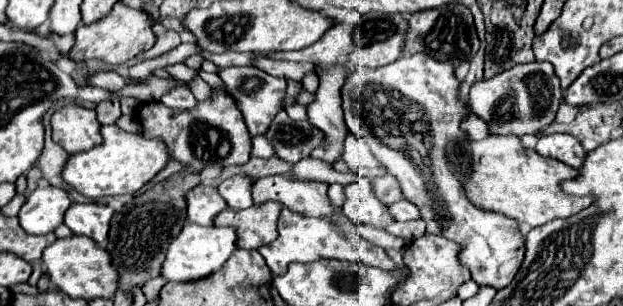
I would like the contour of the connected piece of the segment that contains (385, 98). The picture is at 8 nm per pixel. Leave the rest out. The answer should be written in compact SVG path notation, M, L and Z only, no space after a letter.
M427 54L403 56L381 68L357 68L347 76L347 82L341 90L345 124L355 138L363 138L367 142L375 158L391 172L391 176L399 180L405 198L421 210L421 216L427 224L427 232L443 234L445 238L457 242L461 246L459 262L471 272L471 278L477 284L487 284L495 290L501 290L519 272L519 266L525 258L525 238L519 230L517 220L501 214L487 214L485 210L475 210L475 206L465 196L461 180L447 168L447 144L451 140L465 140L465 134L461 132L459 124L467 114L467 108L459 102L457 88L459 80L453 74L453 66L437 62Z

